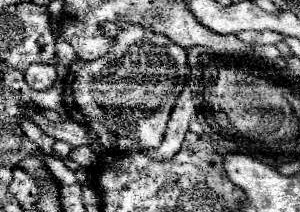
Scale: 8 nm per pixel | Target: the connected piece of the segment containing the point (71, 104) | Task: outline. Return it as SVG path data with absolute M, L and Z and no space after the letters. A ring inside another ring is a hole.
M104 22L104 30L110 36L116 36L116 44L112 50L100 60L74 60L68 68L68 76L64 78L64 106L72 120L78 124L88 124L92 118L98 118L112 134L124 134L136 138L144 148L156 148L162 142L166 124L170 120L170 112L174 108L176 98L186 86L186 50L166 36L144 30L140 24L114 24Z

